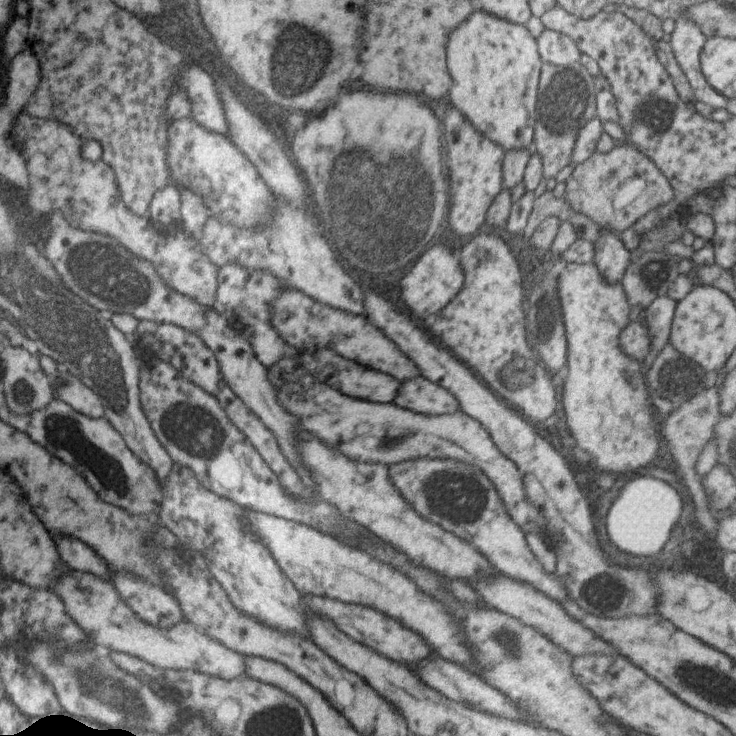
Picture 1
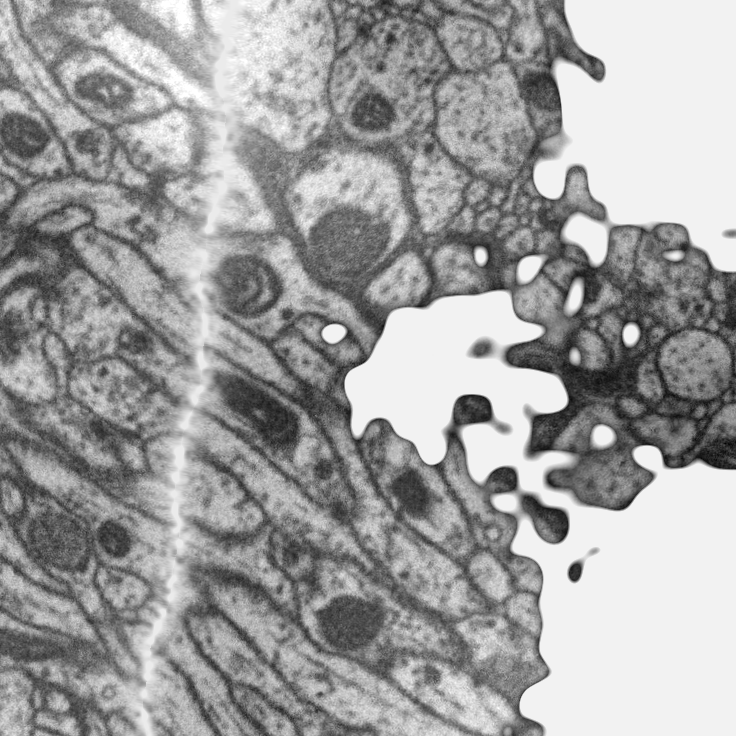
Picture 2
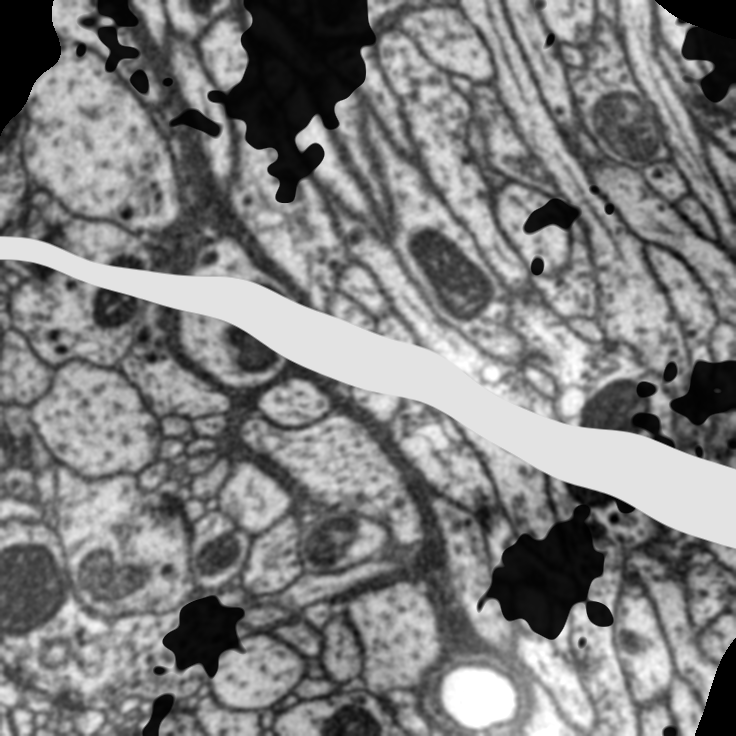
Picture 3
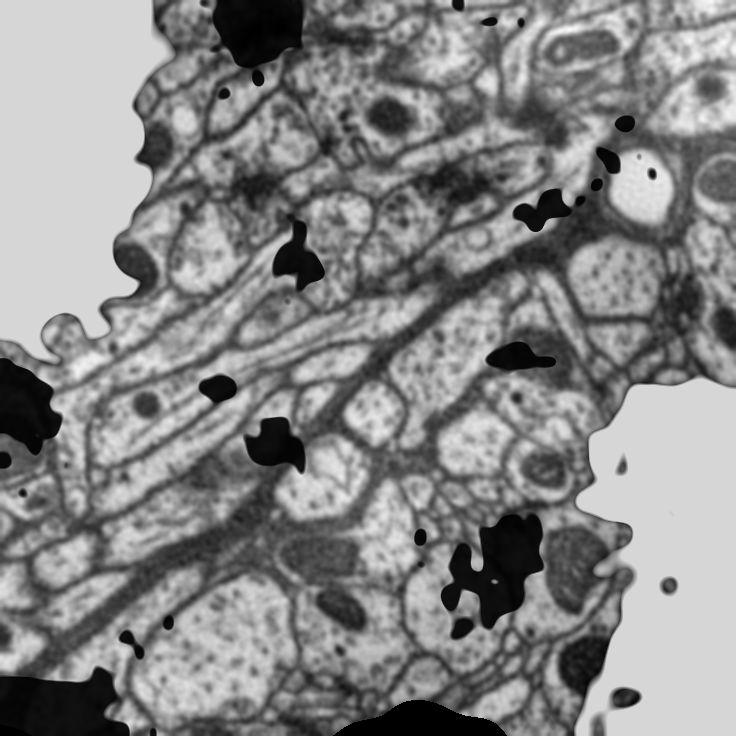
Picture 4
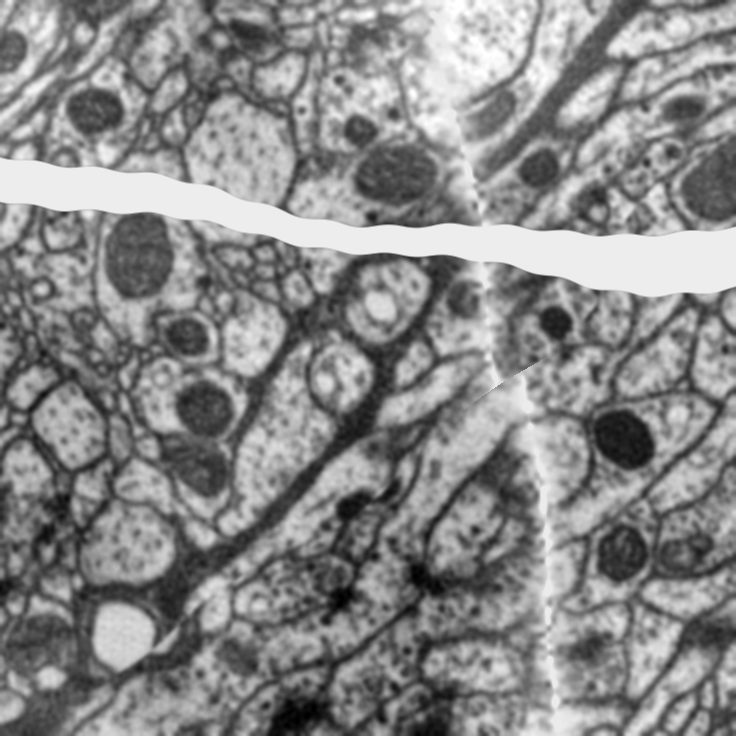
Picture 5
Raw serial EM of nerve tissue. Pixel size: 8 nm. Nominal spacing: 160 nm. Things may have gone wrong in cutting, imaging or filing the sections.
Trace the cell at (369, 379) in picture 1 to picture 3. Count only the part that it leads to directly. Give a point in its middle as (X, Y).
(357, 282)

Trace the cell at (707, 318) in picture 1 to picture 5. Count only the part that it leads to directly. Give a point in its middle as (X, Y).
(68, 422)

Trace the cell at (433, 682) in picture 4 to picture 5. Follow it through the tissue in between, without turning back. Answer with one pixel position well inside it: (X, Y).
(278, 81)

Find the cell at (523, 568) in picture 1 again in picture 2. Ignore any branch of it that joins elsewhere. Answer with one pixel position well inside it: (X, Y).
(406, 475)

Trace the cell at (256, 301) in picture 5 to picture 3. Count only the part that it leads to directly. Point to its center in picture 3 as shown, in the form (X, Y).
(251, 495)

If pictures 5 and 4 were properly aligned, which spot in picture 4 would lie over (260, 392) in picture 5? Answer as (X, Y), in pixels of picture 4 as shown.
(452, 392)

